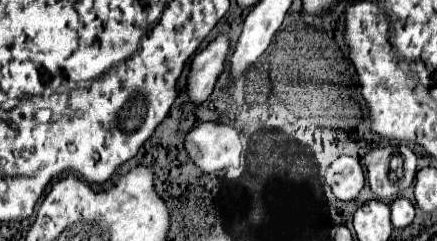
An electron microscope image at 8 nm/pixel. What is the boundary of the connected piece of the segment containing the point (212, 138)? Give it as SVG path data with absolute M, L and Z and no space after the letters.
M202 122L186 134L184 148L190 160L206 174L228 170L240 162L240 138L232 126Z

